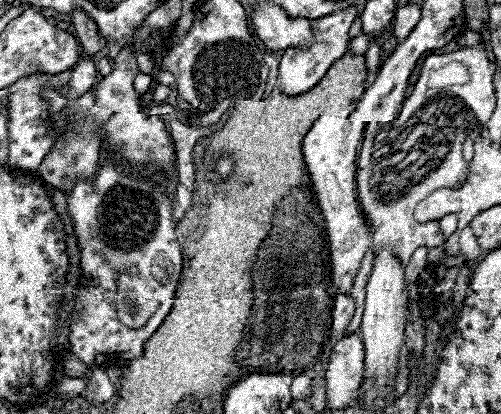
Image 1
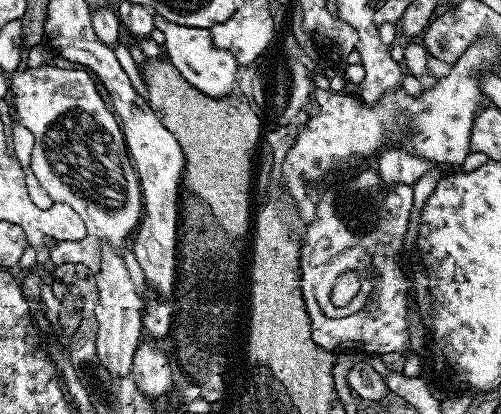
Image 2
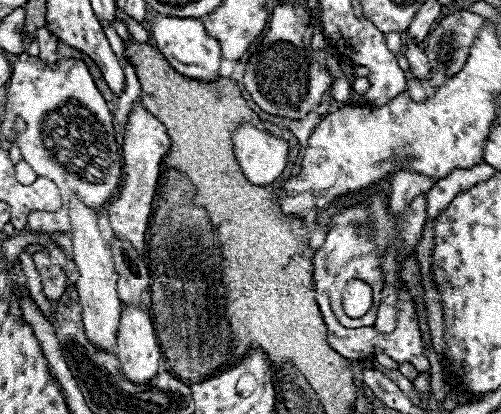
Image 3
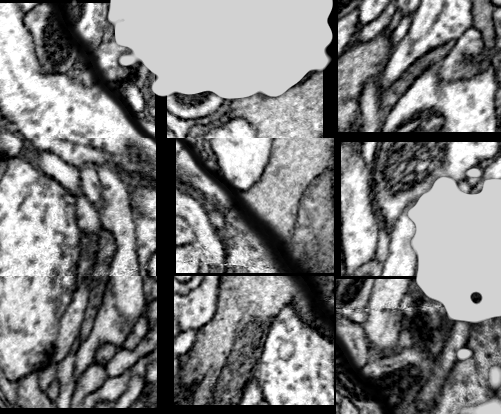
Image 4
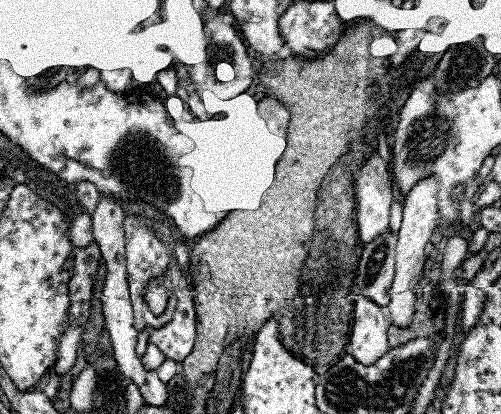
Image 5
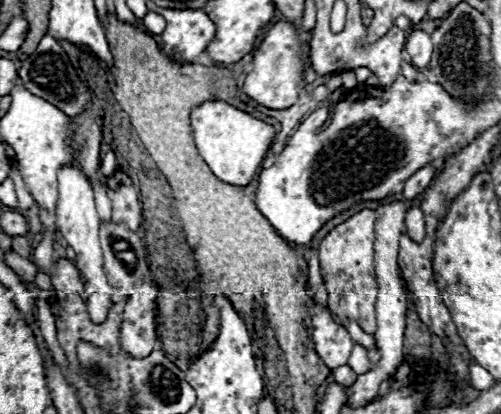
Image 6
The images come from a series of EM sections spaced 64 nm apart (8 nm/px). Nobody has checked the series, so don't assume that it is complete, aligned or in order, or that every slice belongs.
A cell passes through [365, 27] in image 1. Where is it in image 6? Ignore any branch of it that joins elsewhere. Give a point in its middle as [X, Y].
[134, 0]

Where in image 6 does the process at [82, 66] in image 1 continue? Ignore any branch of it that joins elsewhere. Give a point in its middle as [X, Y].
[418, 47]

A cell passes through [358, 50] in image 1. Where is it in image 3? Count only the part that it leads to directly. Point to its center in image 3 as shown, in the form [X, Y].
[137, 31]

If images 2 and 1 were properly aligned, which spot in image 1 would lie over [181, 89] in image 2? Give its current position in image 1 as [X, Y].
[336, 78]

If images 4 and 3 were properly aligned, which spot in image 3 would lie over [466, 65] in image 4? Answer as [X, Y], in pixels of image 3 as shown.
[42, 64]

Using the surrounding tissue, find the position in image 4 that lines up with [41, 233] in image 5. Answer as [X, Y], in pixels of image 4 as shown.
[42, 213]

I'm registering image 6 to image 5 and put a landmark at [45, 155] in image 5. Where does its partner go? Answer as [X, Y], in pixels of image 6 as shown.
[461, 141]

